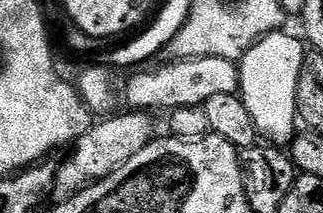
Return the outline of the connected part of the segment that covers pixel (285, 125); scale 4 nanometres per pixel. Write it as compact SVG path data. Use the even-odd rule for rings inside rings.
M287 30L270 32L238 61L238 95L243 97L246 109L253 116L255 129L259 131L260 137L275 146L290 145L297 135L297 78L301 74L305 55L304 41L300 37L299 40L290 36Z

